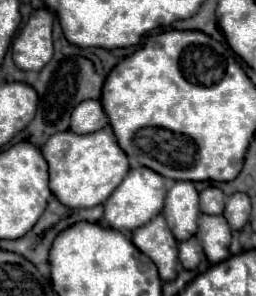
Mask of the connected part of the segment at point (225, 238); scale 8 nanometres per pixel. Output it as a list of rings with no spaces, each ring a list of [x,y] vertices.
[[[201,214],[199,216],[199,232],[197,238],[203,244],[205,256],[211,264],[223,262],[229,256],[229,244],[231,244],[231,228],[227,226],[227,220],[223,216],[211,216]]]

